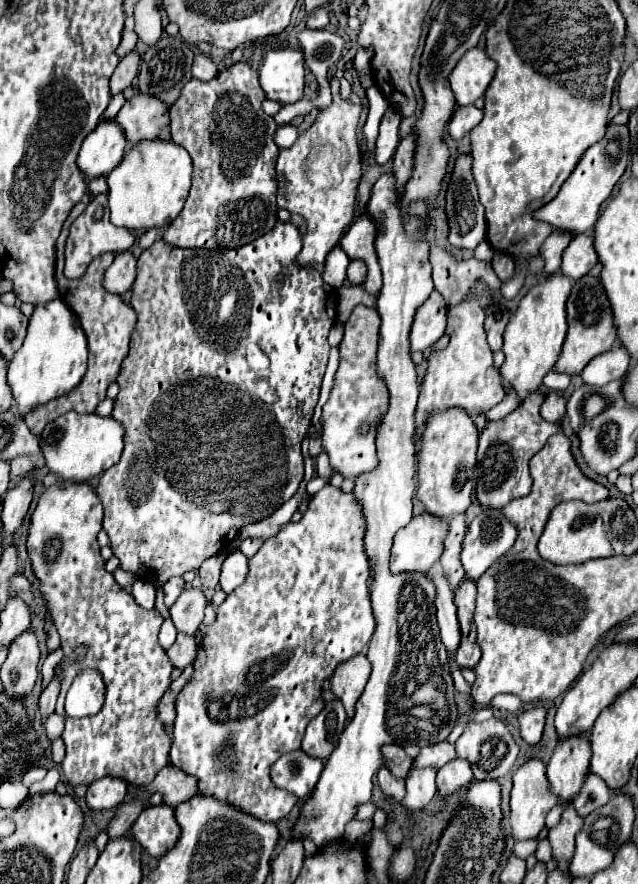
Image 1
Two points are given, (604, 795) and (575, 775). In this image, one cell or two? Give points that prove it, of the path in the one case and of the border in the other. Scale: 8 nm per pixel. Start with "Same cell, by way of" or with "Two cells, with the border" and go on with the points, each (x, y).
Two cells, with the border (573, 804), (574, 799), (581, 793), (581, 790), (583, 790), (584, 783), (586, 782), (586, 779), (588, 778), (590, 772)

